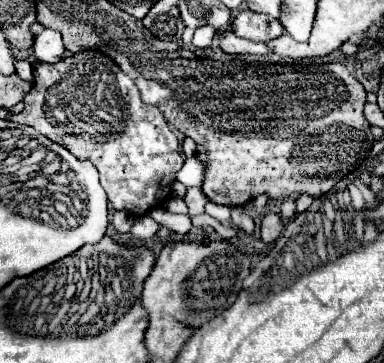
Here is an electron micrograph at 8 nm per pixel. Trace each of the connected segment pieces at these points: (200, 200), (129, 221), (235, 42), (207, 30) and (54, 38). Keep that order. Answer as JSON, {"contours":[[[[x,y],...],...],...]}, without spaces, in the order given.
{"contours":[[[[201,187],[187,188],[186,196],[183,199],[188,207],[189,215],[195,216],[204,213],[204,206],[208,198]]],[[[116,212],[114,214],[114,220],[112,220],[112,226],[118,230],[118,232],[128,232],[134,224],[134,216],[130,216],[128,212]]],[[[232,30],[218,32],[218,36],[220,36],[220,48],[226,54],[242,54],[242,56],[246,56],[246,54],[256,54],[256,56],[270,54],[266,44],[252,44],[250,40],[240,40],[238,36],[234,36]]],[[[204,24],[204,26],[196,28],[194,38],[192,38],[192,44],[198,46],[198,48],[206,48],[206,46],[212,42],[214,34],[216,34],[216,30],[214,30],[210,24]]],[[[42,30],[34,38],[32,50],[34,50],[34,56],[38,62],[48,62],[48,64],[60,62],[66,52],[66,48],[62,44],[62,36],[56,30]]]]}

